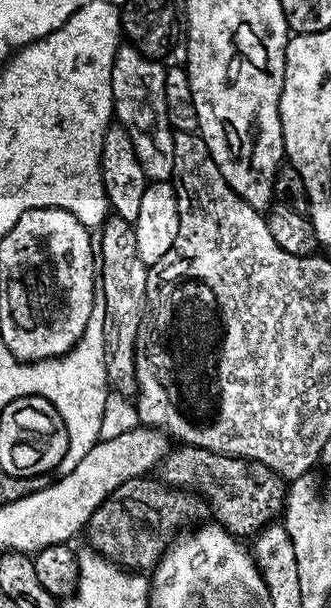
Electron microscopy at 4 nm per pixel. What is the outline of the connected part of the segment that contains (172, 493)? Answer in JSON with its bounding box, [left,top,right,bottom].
[85,476,210,572]

